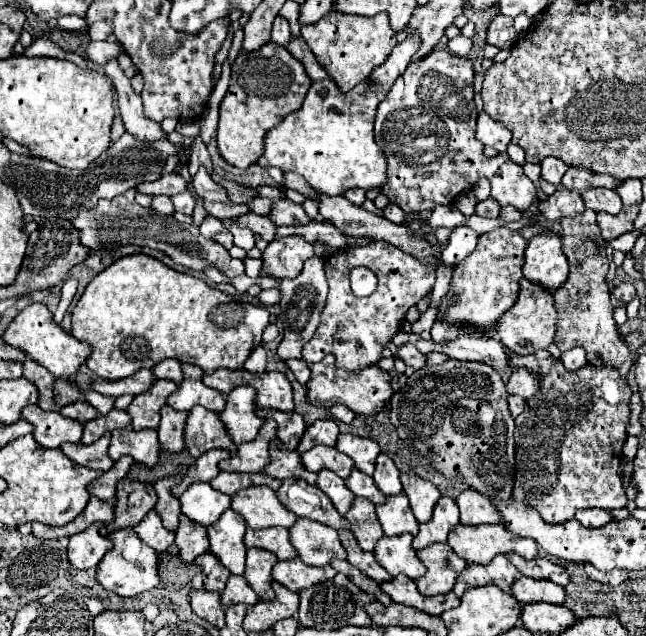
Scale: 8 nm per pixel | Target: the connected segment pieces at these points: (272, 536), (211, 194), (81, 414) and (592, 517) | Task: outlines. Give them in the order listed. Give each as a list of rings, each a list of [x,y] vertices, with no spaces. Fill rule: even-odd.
[[[248,528],[244,534],[246,548],[262,548],[272,554],[276,554],[278,560],[290,560],[296,556],[286,528],[264,528],[264,530],[252,530]]]
[[[204,166],[198,168],[196,176],[192,176],[192,186],[196,190],[196,194],[204,200],[212,200],[212,202],[230,202],[226,196],[226,190],[212,180],[212,176],[206,172]]]
[[[78,400],[78,402],[74,402],[74,404],[64,406],[64,408],[60,410],[60,414],[66,416],[66,418],[72,418],[72,420],[78,420],[80,424],[86,424],[88,420],[94,420],[94,418],[98,416],[96,408],[92,408],[92,406],[90,406],[88,402],[84,402],[84,400]]]
[[[590,508],[590,510],[578,510],[576,514],[576,520],[586,526],[586,528],[602,528],[606,526],[612,516],[608,510],[602,510],[602,508]]]

